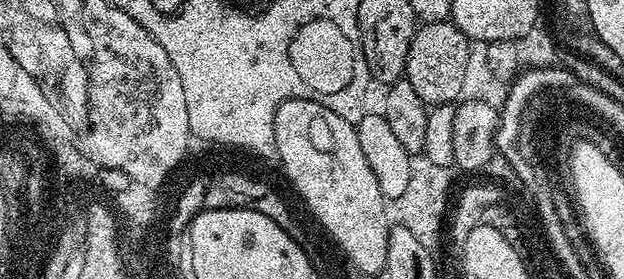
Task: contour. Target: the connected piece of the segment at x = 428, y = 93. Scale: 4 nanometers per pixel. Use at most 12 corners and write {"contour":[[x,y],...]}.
{"contour":[[421,23],[404,78],[426,105],[456,104],[471,41]]}

